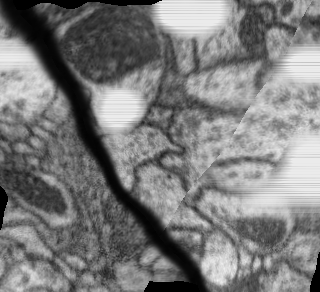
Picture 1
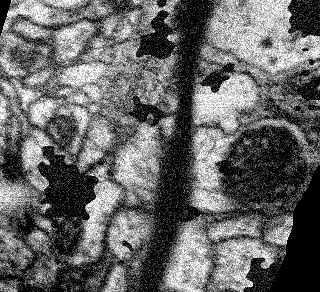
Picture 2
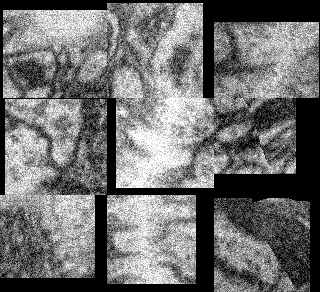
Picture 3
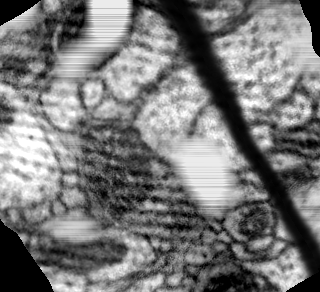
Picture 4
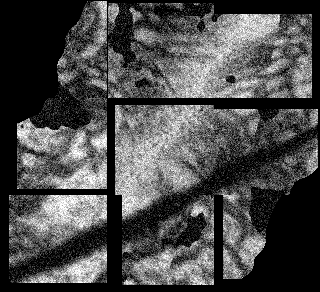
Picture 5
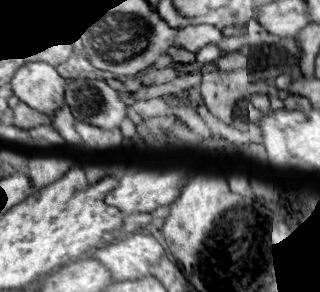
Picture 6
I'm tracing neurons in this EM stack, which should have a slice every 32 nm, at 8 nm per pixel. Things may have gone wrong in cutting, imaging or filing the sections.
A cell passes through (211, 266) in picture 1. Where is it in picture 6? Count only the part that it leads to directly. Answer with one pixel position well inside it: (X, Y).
(37, 83)

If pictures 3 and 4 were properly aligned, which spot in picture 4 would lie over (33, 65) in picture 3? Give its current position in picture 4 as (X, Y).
(248, 219)

